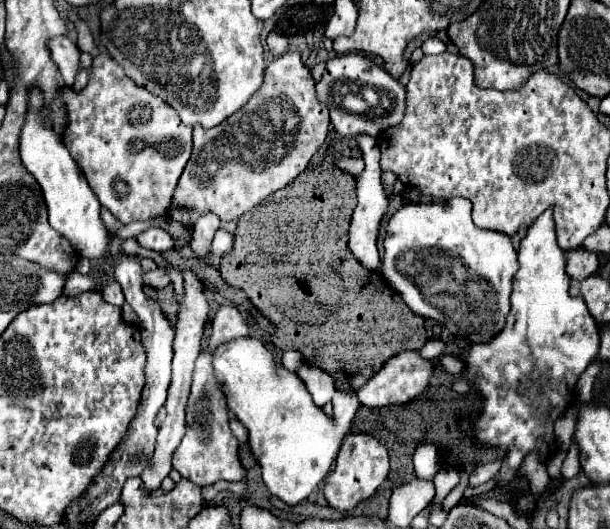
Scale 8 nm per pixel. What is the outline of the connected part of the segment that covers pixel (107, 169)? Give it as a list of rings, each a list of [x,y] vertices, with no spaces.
[[[105,52],[93,60],[91,70],[91,80],[81,92],[75,92],[73,88],[63,88],[67,124],[61,138],[67,150],[73,154],[77,166],[81,166],[89,186],[93,188],[101,204],[109,208],[123,224],[167,216],[173,202],[173,190],[177,188],[179,176],[183,174],[183,168],[191,156],[193,128],[185,126],[169,104],[149,94],[145,88],[137,86]]]

